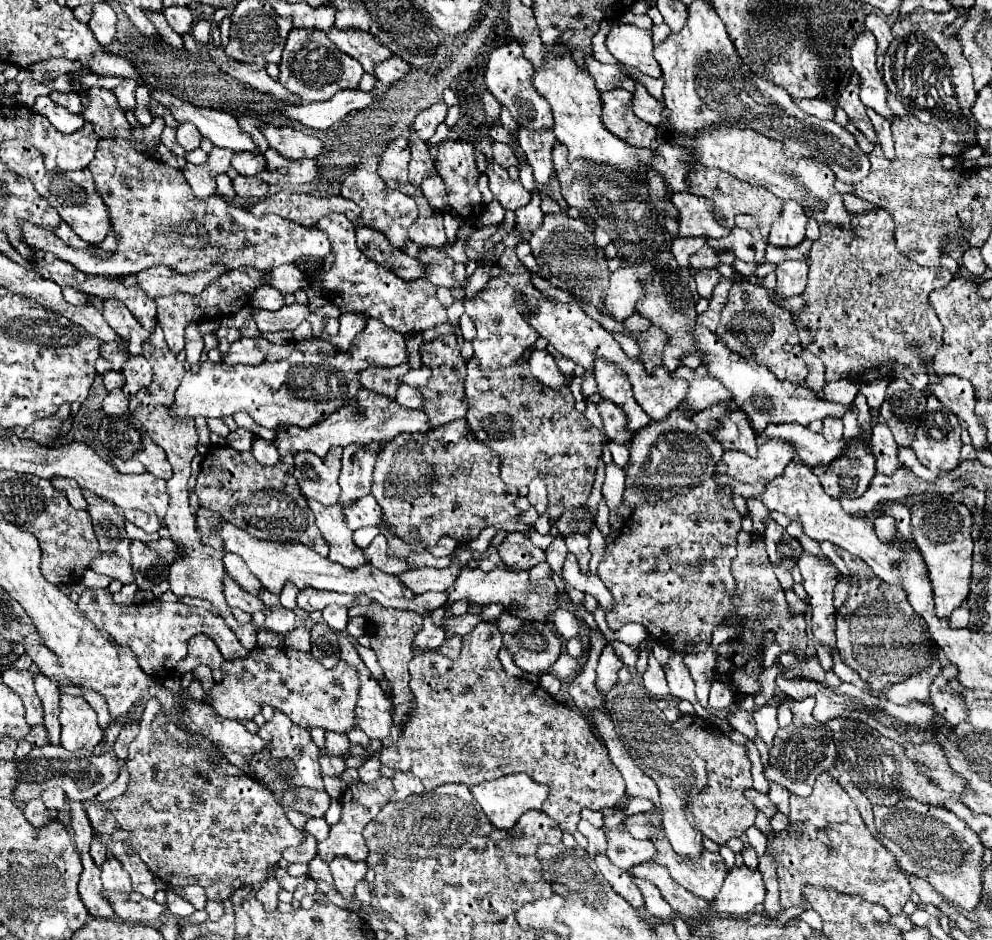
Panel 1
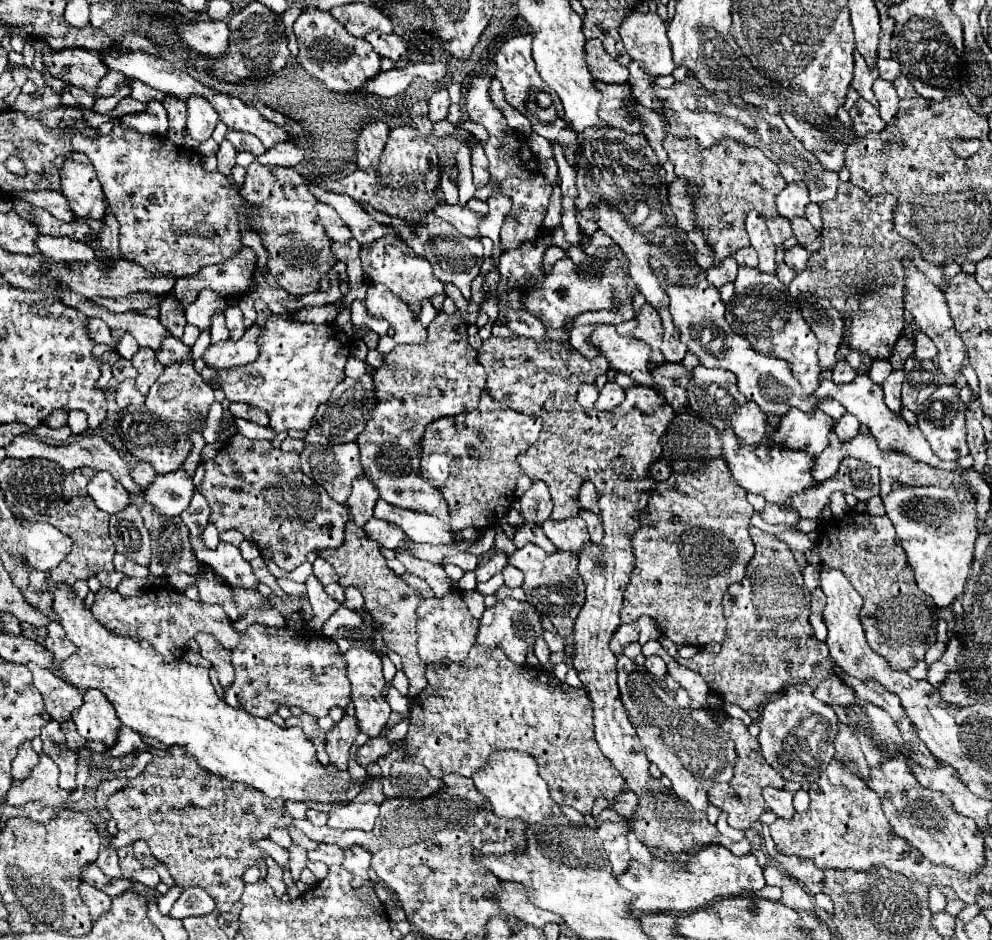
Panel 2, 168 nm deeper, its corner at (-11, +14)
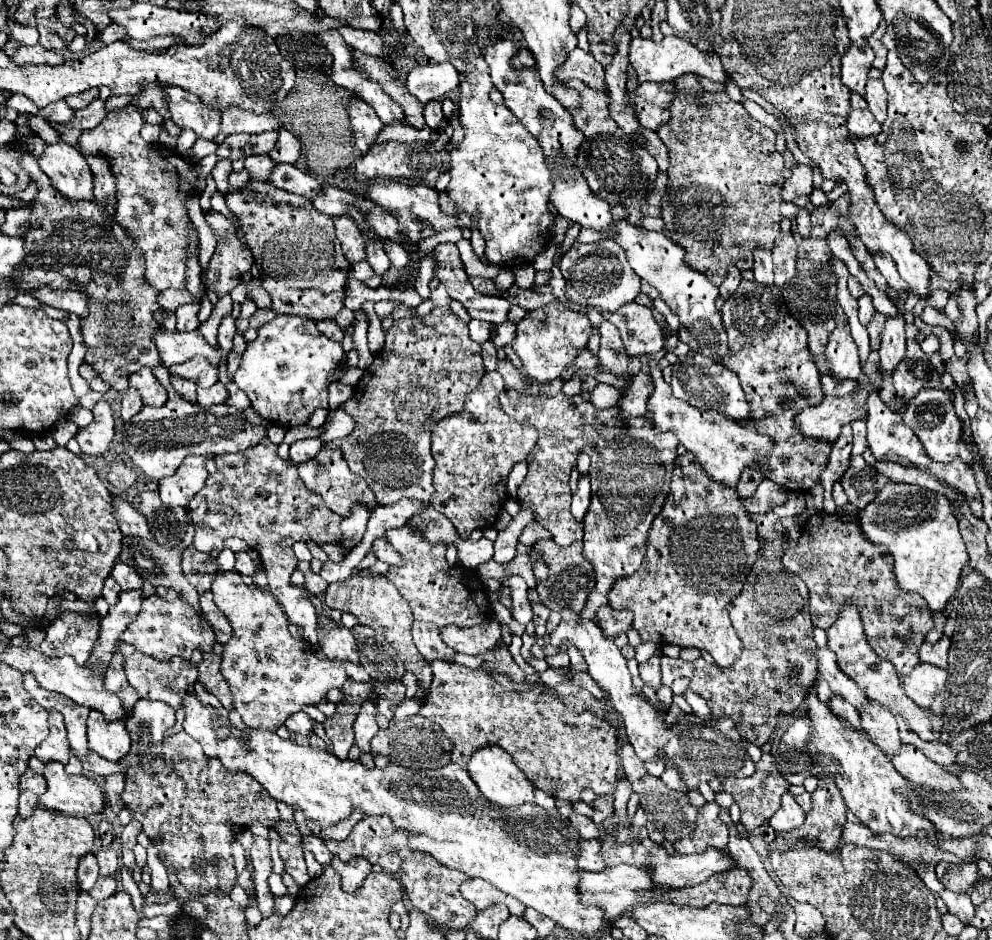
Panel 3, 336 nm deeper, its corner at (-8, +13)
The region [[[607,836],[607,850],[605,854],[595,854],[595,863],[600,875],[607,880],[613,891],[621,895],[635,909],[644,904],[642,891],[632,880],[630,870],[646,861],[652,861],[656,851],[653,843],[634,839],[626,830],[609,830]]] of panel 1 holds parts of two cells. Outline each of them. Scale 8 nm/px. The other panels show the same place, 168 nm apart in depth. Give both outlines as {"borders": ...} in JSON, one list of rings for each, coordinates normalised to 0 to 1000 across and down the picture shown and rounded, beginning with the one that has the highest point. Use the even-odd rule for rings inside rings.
{"borders":[[[[614,883],[609,886],[612,889],[611,912],[617,919],[629,927],[635,928],[638,922],[651,916],[657,916],[661,905],[658,897],[650,894],[639,893],[631,883]]],[[[606,907],[600,909],[599,914],[605,931],[612,936],[612,939],[616,941],[618,948],[626,952],[630,959],[634,960],[640,967],[646,965],[649,962],[649,955],[647,948],[644,947],[642,940],[637,936],[637,930],[633,927],[629,927],[614,916],[611,910]]]]}

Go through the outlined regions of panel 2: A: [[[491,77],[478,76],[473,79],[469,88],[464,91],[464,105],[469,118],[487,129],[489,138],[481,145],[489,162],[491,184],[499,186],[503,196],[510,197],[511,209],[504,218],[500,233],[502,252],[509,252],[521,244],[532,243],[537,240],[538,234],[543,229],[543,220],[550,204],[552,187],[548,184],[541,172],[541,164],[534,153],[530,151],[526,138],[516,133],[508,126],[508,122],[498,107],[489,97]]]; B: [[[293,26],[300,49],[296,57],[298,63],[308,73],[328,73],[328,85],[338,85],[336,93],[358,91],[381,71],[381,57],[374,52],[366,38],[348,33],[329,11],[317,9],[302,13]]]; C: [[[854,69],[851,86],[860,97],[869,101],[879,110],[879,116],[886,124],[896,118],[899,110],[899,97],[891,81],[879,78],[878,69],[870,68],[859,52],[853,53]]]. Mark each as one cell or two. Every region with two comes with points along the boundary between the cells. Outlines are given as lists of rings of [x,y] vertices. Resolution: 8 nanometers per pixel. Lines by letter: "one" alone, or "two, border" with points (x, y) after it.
A: one
B: one
C: two, border (878, 78), (871, 87), (873, 95), (877, 100), (877, 108)

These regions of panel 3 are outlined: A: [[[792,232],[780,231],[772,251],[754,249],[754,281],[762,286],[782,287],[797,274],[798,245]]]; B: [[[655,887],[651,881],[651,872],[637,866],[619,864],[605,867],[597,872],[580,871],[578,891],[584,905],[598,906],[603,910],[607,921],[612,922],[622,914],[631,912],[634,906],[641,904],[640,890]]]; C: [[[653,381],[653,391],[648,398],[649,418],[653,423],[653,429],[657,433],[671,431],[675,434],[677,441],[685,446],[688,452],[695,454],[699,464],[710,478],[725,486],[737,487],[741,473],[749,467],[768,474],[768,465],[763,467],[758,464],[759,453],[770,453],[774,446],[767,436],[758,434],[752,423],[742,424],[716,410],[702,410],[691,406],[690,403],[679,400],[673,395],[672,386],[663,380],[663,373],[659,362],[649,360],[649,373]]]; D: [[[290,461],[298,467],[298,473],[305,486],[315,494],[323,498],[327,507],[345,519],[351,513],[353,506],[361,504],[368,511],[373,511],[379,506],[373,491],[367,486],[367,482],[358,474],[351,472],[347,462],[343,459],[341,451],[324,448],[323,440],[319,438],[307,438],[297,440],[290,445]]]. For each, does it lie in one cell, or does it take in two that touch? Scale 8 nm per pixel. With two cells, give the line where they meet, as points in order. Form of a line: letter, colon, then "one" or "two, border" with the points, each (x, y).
A: two, border (772, 251), (771, 260), (773, 262), (774, 284)
B: one
C: one
D: two, border (323, 446), (312, 458), (297, 466)

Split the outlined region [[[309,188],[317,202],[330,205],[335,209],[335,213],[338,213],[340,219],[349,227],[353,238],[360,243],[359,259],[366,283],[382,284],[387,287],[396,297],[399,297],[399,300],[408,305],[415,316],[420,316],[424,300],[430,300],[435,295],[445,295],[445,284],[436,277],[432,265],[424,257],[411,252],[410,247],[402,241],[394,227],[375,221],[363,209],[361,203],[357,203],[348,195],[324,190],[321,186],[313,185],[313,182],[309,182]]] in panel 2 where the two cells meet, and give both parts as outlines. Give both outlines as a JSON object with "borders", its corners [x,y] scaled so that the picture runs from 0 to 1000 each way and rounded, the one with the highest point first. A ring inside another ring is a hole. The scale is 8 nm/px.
{"borders":[[[[311,194],[311,200],[320,215],[333,218],[338,222],[338,227],[341,227],[343,233],[352,241],[356,253],[364,261],[376,259],[388,250],[402,251],[397,241],[378,235],[366,222],[364,216],[360,216],[351,207],[327,202],[324,198],[316,197],[316,194]]],[[[393,249],[376,259],[363,260],[362,276],[369,301],[385,302],[390,305],[399,316],[402,316],[402,319],[411,324],[418,336],[423,336],[427,319],[433,319],[439,314],[449,314],[449,302],[440,295],[435,282],[427,273],[414,268],[404,251]]]]}

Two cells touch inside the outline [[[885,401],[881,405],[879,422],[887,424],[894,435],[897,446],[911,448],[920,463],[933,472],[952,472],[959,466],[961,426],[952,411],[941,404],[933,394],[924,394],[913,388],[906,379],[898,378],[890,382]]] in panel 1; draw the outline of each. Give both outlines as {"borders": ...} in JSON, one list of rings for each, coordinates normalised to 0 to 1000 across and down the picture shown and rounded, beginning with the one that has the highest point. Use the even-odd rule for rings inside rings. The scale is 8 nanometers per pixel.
{"borders":[[[[913,403],[898,404],[885,445],[887,450],[894,451],[905,476],[918,474],[931,437],[933,421],[931,416],[923,415]]],[[[941,419],[933,421],[933,430],[928,440],[924,459],[917,477],[924,484],[927,493],[935,497],[941,502],[960,502],[967,496],[970,488],[968,487],[968,478],[970,469],[968,467],[969,453],[967,446],[960,437],[949,430],[947,424]]]]}

